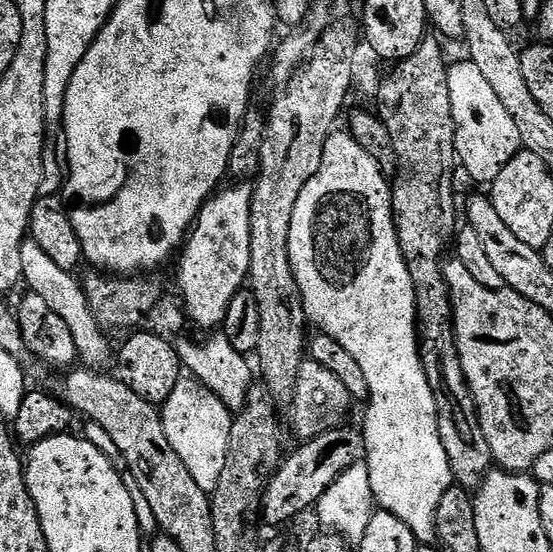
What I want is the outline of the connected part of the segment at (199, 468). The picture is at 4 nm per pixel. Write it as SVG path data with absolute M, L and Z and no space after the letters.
M185 376L181 377L179 384L175 384L175 392L160 407L160 412L171 448L175 448L179 460L187 464L187 472L191 472L195 484L199 484L205 494L212 495L215 484L219 484L223 463L227 460L227 440L231 440L234 415L219 396L215 396L215 392Z

